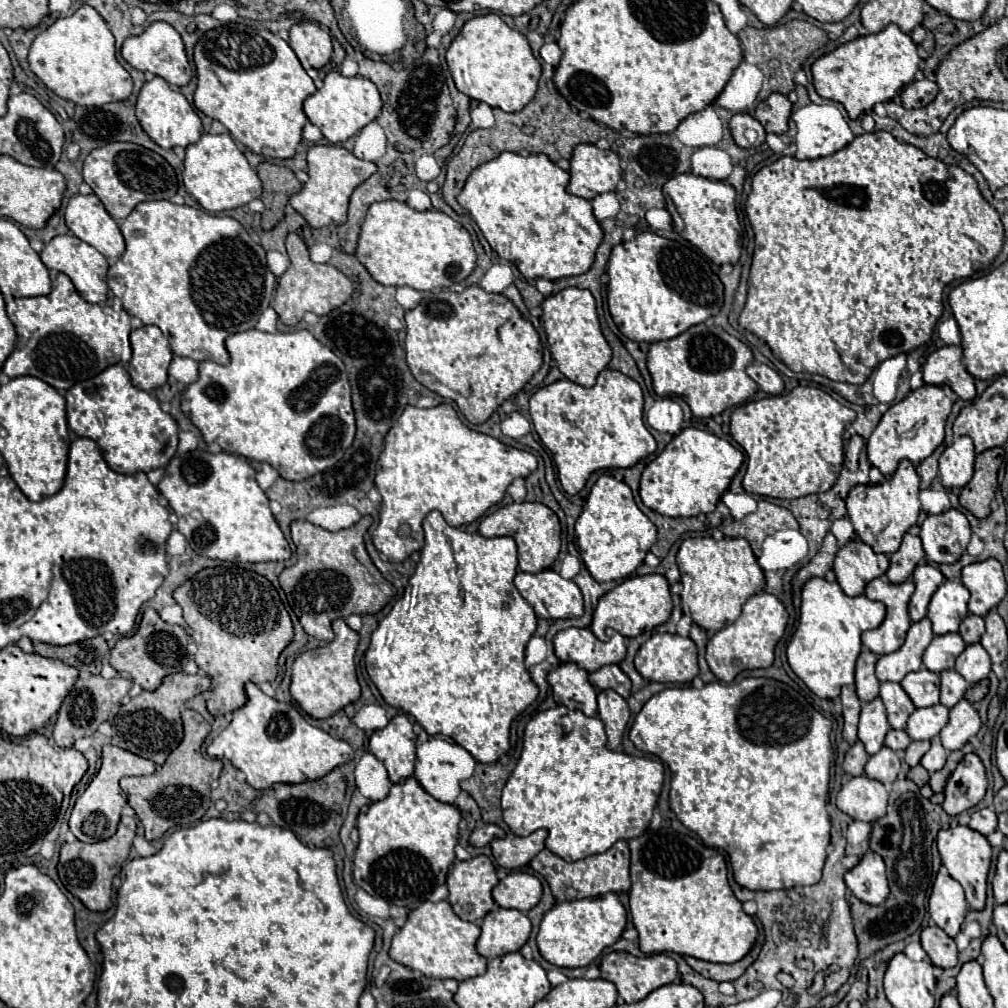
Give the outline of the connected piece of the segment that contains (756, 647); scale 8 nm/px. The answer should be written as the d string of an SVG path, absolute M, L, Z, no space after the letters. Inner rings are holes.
M757 593L747 599L743 605L743 613L739 619L725 629L717 631L709 643L707 643L707 653L705 659L713 671L713 675L719 681L731 683L741 671L745 669L761 669L761 667L771 667L775 659L775 645L783 637L785 625L787 625L787 611L783 603L769 593Z

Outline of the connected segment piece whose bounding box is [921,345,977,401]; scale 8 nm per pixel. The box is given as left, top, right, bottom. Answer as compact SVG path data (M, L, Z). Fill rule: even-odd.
M945 345L933 351L923 365L923 381L929 385L949 385L961 399L971 401L975 393L975 379L961 361L959 345Z

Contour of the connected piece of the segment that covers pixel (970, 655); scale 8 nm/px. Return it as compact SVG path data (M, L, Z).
M971 643L955 661L955 671L961 673L969 683L977 683L991 671L991 659L981 643Z

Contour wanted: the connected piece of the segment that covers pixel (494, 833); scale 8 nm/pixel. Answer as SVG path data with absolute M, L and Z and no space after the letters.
M481 825L481 827L477 827L477 829L471 833L469 845L473 845L473 847L485 847L485 845L489 845L493 839L501 839L503 835L505 835L505 831L503 831L501 827L497 827L497 825Z

